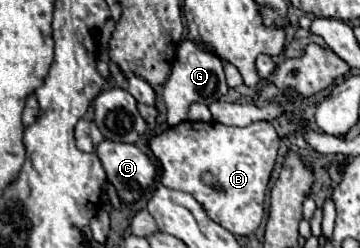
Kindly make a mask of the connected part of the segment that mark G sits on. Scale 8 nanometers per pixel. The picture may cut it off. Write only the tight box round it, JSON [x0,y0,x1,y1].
[163,40,227,126]

